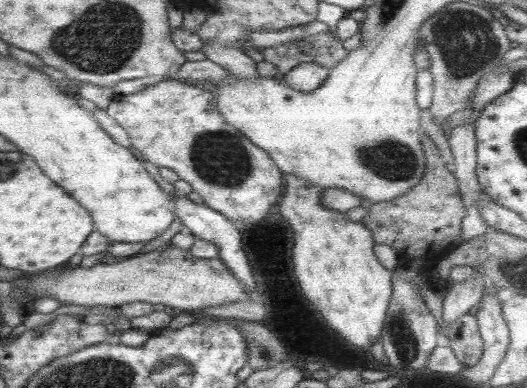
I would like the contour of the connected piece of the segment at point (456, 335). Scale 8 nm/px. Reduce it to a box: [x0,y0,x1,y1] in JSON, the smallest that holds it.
[443,311,482,367]

